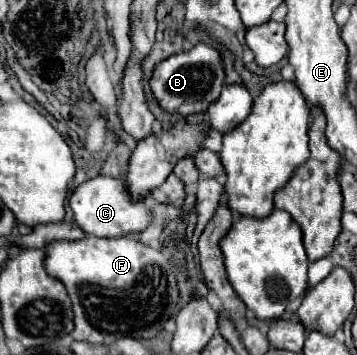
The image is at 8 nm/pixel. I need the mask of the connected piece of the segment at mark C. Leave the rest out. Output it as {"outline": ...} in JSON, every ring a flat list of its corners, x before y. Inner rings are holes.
{"outline":[[93,177,81,183,69,197,69,207,77,225,93,237,125,237,143,231,151,223,151,215,143,201,133,203,127,197,125,181,113,177]]}

